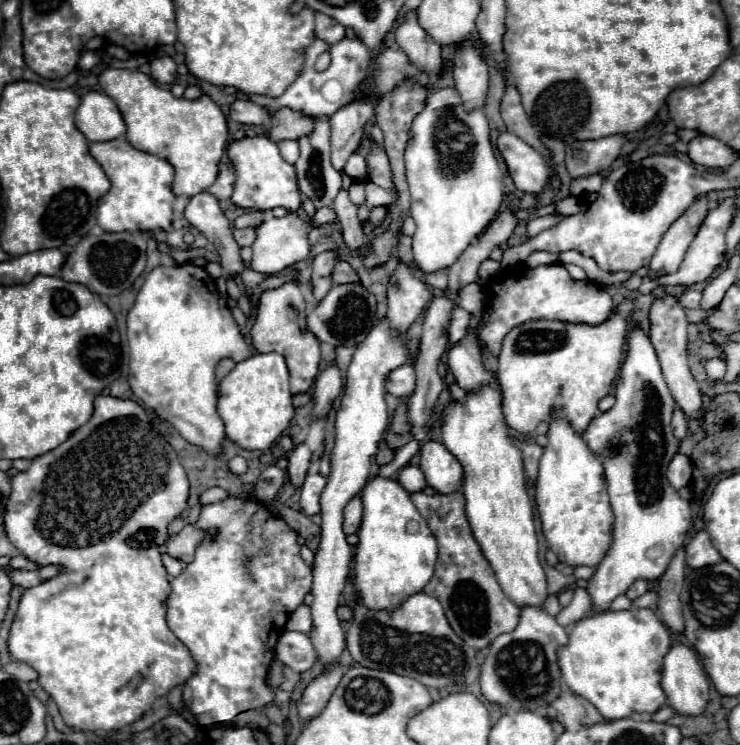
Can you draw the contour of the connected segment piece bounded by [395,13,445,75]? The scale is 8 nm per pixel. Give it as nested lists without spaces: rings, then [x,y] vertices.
[[[407,13],[405,21],[397,25],[395,39],[415,69],[427,75],[441,75],[445,67],[441,47],[419,27],[415,13]]]

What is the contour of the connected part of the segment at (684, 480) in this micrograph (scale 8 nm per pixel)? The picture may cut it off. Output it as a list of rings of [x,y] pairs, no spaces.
[[[677,453],[677,455],[673,457],[673,461],[669,463],[669,469],[667,469],[667,481],[671,483],[671,487],[681,489],[681,487],[689,485],[691,475],[693,475],[693,465],[691,465],[689,457]]]

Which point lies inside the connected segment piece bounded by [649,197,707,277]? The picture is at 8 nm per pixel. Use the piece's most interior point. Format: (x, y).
(669, 254)

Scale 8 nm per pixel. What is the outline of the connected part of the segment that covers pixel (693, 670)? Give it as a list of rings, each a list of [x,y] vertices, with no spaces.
[[[675,643],[663,661],[661,687],[669,707],[679,715],[697,717],[707,709],[709,681],[693,649]]]

